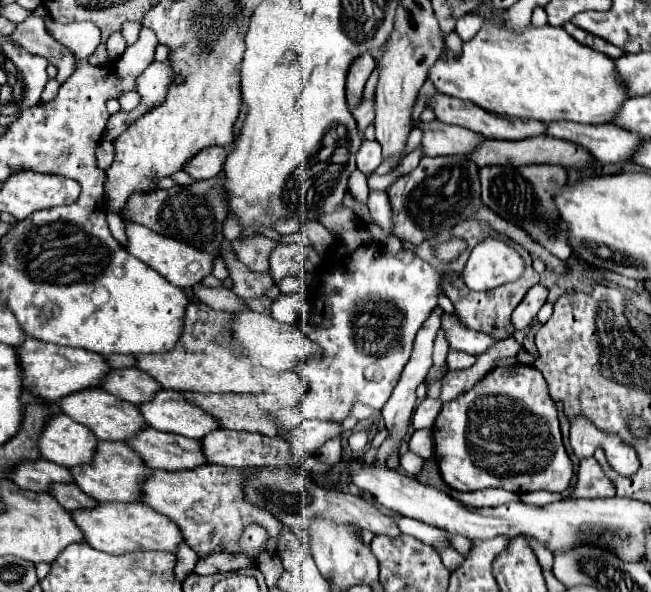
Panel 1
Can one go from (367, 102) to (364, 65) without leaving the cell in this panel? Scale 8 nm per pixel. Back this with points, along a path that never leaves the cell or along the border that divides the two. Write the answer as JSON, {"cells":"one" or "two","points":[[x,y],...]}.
{"cells":"two","points":[[350,109],[355,109],[360,104],[365,84],[367,83],[367,80],[372,76],[372,73],[376,69]]}

